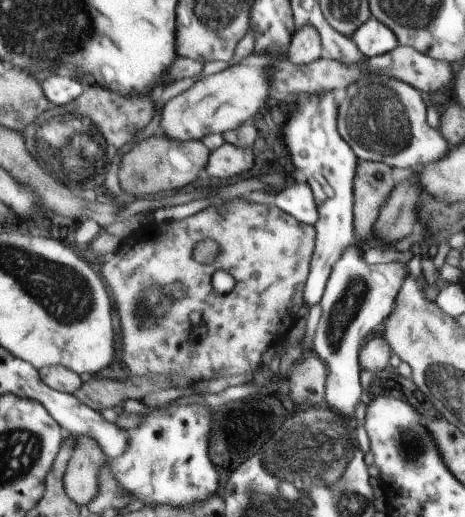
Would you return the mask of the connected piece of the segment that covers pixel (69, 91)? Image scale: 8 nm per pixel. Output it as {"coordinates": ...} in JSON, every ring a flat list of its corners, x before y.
{"coordinates":[[67,74,47,76,41,82,43,96,51,106,61,107,73,102,82,94,82,84]]}

